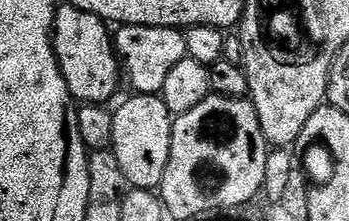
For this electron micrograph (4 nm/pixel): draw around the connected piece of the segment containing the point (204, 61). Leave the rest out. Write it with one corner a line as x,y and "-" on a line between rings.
196,25
184,30
184,34
189,55
171,71
171,75
167,75
167,83
163,83
159,96
133,95
130,101
115,109
117,122
111,148
115,159
119,159
119,167
123,167
123,175
134,189
153,191
160,186
171,155
173,121
169,117
169,109
173,115
180,115
191,111
191,107
199,107
211,92
209,66
226,56
226,30

